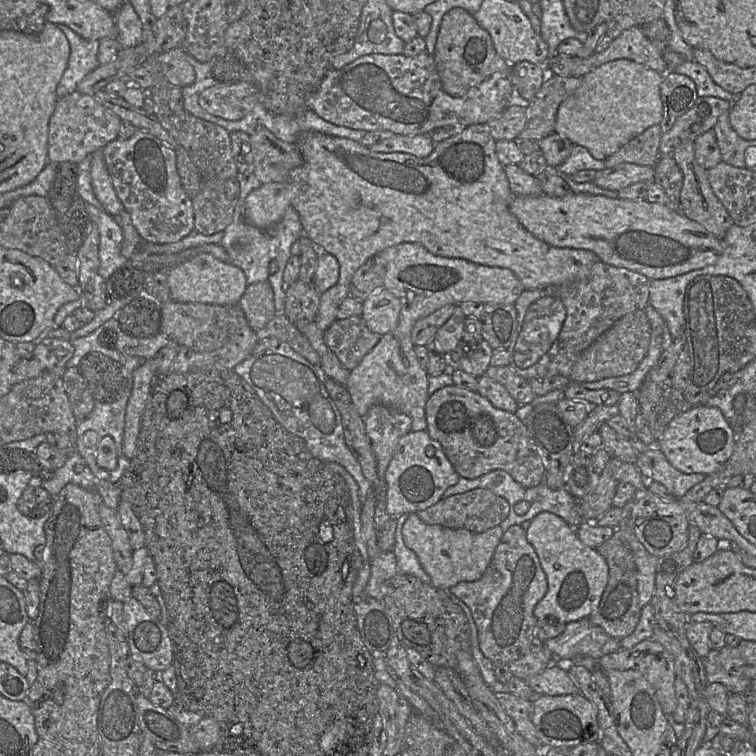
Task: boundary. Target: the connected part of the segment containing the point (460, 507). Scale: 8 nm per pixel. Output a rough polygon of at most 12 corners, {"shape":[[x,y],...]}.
{"shape":[[475,488],[418,511],[427,524],[485,532],[509,515],[505,498]]}

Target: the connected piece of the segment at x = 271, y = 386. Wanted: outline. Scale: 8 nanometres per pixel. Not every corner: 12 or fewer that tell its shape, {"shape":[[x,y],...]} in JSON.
{"shape":[[259,340],[233,371],[313,456],[373,486],[345,442],[327,376]]}

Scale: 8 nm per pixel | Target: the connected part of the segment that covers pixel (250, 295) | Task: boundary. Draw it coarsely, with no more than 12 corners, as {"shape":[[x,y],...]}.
{"shape":[[269,282],[248,285],[238,305],[255,332],[278,314]]}

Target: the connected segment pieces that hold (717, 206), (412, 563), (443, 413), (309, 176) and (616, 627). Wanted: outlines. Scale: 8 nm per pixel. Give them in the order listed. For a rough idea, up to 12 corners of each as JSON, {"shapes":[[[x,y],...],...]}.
{"shapes":[[[673,153],[683,173],[680,212],[719,239],[734,224],[695,159]],[[409,514],[396,519],[392,552],[399,572],[430,584],[416,554],[405,545],[402,526]],[[455,384],[426,431],[460,477],[501,469],[525,488],[545,461],[515,413]],[[487,124],[418,158],[317,132],[289,181],[339,262],[337,319],[382,250],[508,268],[524,289],[588,276],[510,212]],[[620,531],[595,548],[609,579],[587,618],[616,639],[642,611],[637,567]]]}

